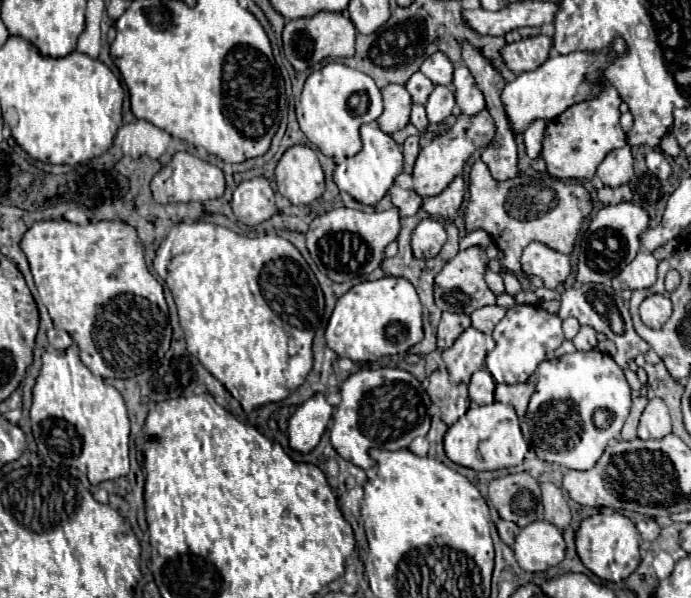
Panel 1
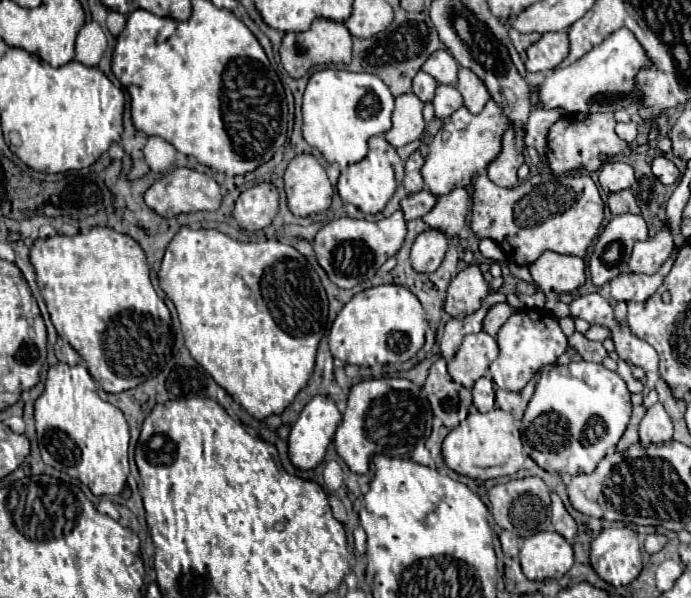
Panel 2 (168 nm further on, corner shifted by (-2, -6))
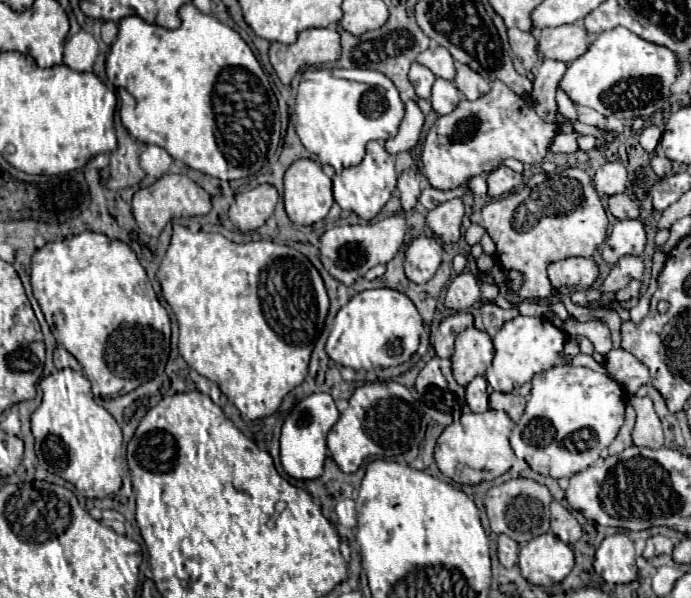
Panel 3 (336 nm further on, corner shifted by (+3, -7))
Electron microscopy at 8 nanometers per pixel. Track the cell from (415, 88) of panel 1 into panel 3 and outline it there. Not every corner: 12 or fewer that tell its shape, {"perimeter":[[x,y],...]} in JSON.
{"perimeter":[[413,63],[409,71],[419,97],[431,97],[435,75]]}

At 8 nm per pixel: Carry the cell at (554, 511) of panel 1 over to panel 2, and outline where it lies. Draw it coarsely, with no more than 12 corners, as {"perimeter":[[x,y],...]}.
{"perimeter":[[552,492],[552,526],[574,542],[576,522]]}

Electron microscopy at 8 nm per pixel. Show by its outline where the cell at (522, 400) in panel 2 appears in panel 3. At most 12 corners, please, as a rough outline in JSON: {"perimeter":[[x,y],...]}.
{"perimeter":[[491,393],[489,407],[513,421],[523,415],[527,399],[519,393]]}

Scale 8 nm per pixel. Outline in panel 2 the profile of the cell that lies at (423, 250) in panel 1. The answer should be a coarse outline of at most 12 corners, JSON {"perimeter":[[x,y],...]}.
{"perimeter":[[424,230],[412,244],[410,262],[434,272],[448,248],[440,230]]}

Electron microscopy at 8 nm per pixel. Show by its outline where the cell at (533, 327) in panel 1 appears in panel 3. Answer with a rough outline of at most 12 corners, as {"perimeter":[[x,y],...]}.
{"perimeter":[[519,315],[493,337],[485,373],[513,393],[535,373],[565,363],[565,333]]}

